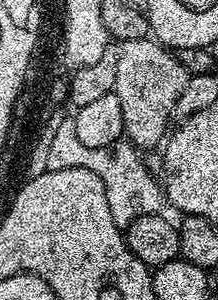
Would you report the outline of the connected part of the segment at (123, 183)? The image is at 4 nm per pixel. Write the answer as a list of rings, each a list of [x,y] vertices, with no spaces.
[[[67,115],[56,128],[52,128],[50,141],[46,161],[48,170],[83,168],[97,174],[105,187],[106,201],[115,224],[126,227],[137,217],[156,215],[163,209],[165,196],[162,186],[145,167],[139,157],[140,152],[132,146],[130,140],[122,139],[101,149],[89,149],[78,140],[75,120]]]

